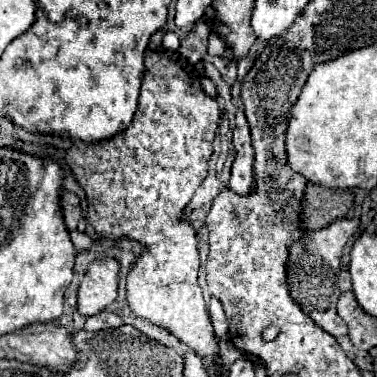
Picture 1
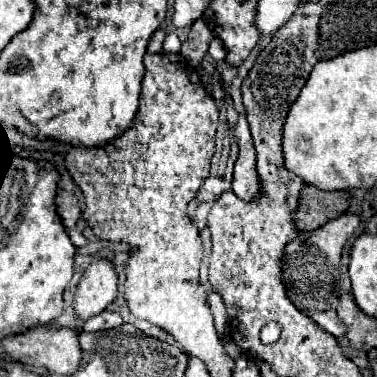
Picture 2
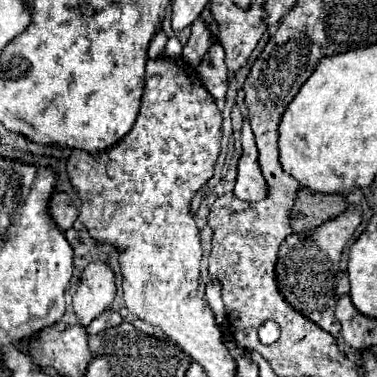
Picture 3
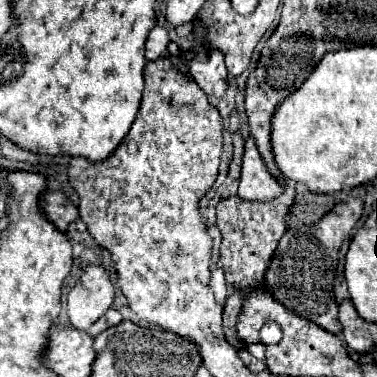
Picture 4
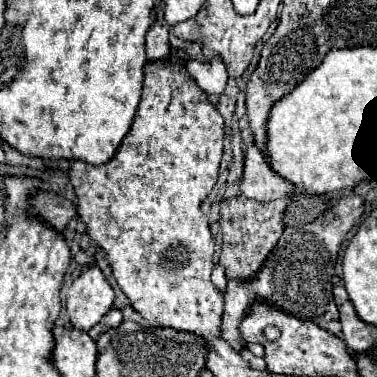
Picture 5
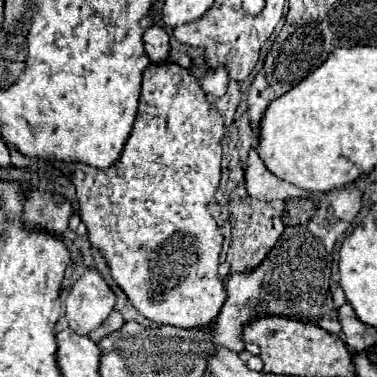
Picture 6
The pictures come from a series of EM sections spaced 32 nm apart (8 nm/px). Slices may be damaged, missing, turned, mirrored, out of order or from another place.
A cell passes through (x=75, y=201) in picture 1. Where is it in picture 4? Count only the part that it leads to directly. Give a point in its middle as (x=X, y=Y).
(x=61, y=211)

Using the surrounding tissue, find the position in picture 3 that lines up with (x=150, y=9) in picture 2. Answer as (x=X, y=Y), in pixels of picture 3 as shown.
(x=151, y=12)

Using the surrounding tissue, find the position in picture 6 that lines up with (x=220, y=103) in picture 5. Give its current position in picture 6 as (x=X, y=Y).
(x=221, y=106)

